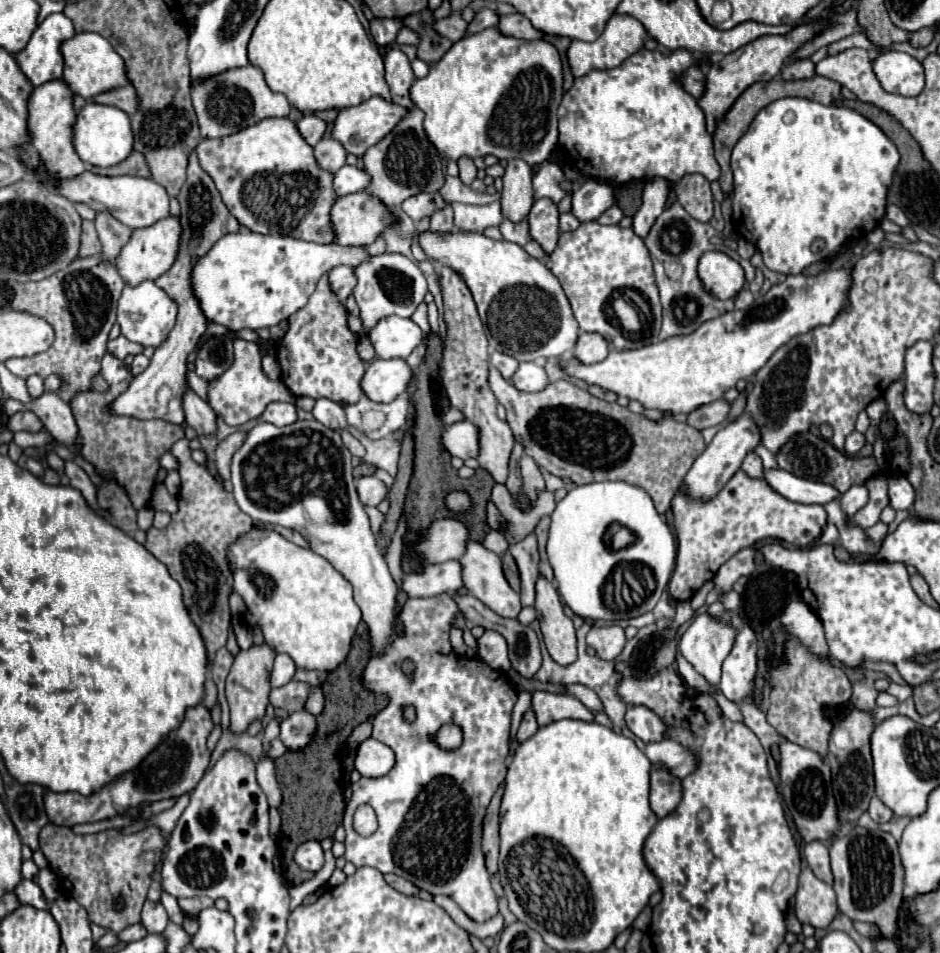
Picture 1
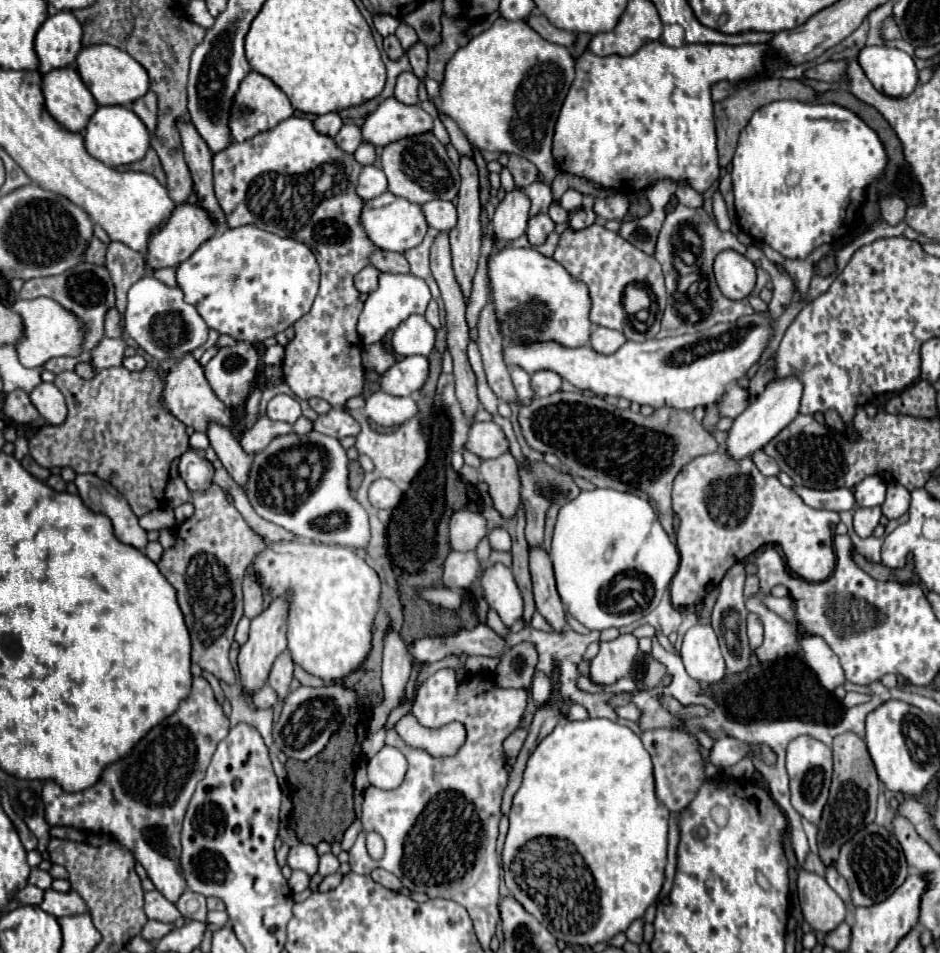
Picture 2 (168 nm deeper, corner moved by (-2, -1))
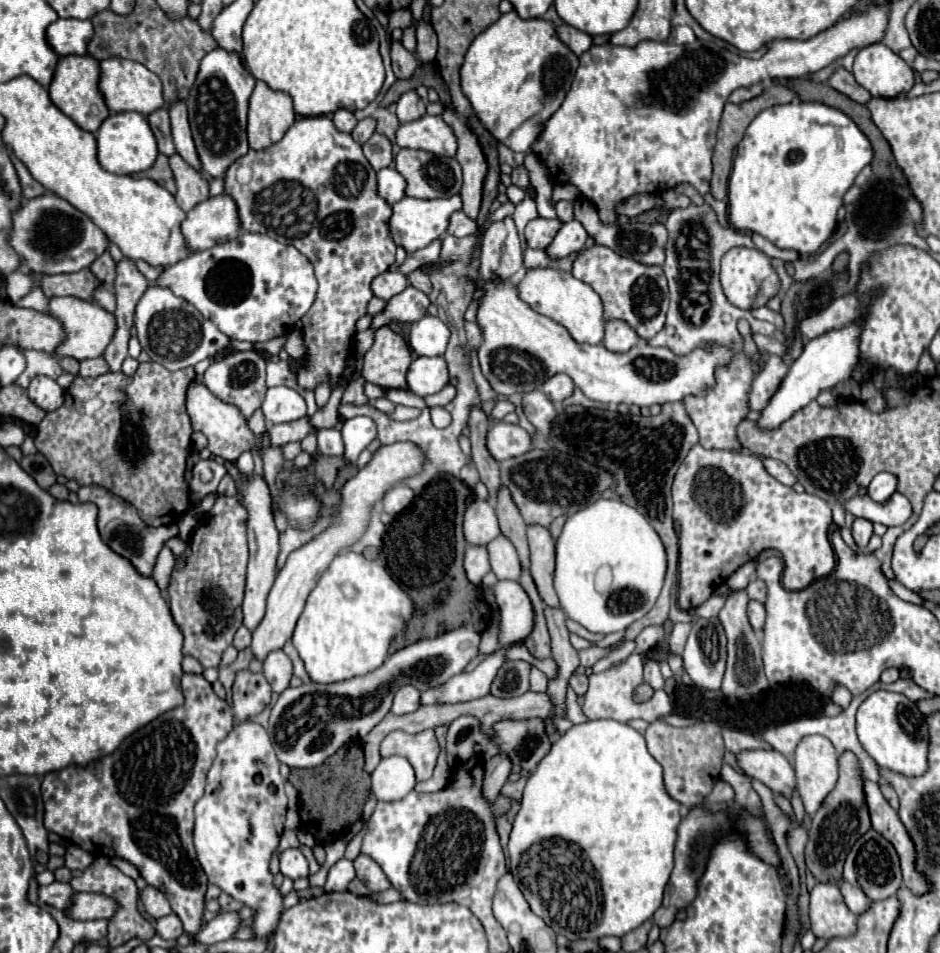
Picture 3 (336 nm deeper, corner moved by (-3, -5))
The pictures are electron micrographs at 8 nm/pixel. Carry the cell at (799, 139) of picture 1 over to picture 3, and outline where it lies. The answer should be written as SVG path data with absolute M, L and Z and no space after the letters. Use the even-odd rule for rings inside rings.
M792 101L764 109L748 125L736 149L736 159L728 185L728 219L740 231L766 237L780 249L794 249L800 255L816 253L838 225L838 209L844 193L854 185L856 175L870 165L874 149L856 123L824 103Z

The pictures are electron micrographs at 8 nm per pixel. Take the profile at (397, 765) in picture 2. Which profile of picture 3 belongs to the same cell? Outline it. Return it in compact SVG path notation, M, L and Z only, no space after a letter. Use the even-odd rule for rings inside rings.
M404 757L380 759L372 773L372 791L378 801L398 801L414 789L414 769Z

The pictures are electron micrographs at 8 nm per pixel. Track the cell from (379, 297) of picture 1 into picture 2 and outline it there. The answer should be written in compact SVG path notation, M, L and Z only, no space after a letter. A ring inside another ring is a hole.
M381 273L379 277L379 289L369 293L363 313L357 323L357 333L361 337L363 345L371 345L387 335L387 331L399 327L409 315L419 313L423 315L427 309L427 303L431 301L431 291L427 283L415 275L395 275L395 273Z

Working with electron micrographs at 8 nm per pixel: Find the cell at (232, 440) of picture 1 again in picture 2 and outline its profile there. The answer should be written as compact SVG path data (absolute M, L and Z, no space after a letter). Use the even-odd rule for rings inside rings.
M265 415L259 417L259 421L255 423L255 427L247 433L243 433L241 437L241 447L247 453L259 453L263 447L267 447L275 437L279 435L287 435L291 431L289 423L279 423L279 421L271 421Z

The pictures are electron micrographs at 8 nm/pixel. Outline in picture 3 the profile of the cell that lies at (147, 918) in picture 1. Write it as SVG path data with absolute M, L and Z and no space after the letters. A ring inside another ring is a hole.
M150 885L140 893L140 899L142 899L142 903L144 903L146 913L148 913L150 917L154 917L154 919L160 919L160 917L172 913L168 899L166 899L158 889L154 889L154 887L150 887Z

